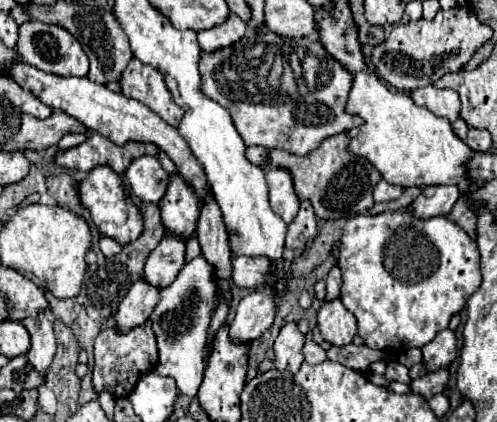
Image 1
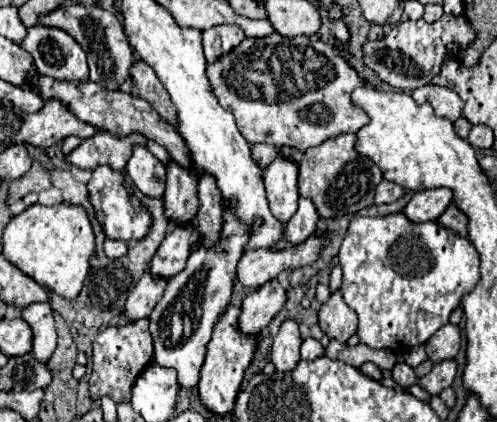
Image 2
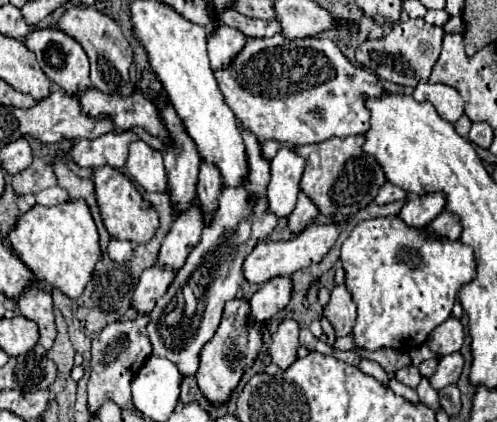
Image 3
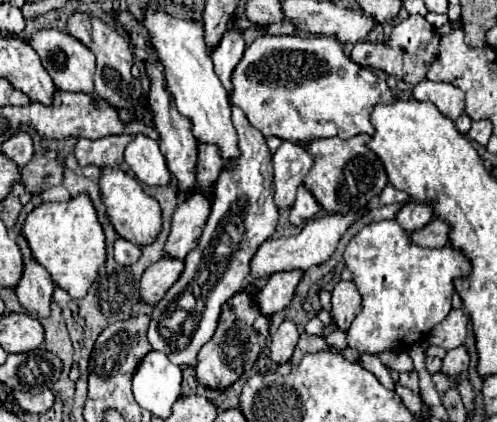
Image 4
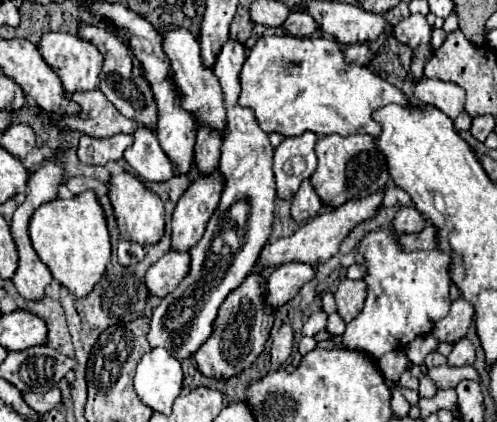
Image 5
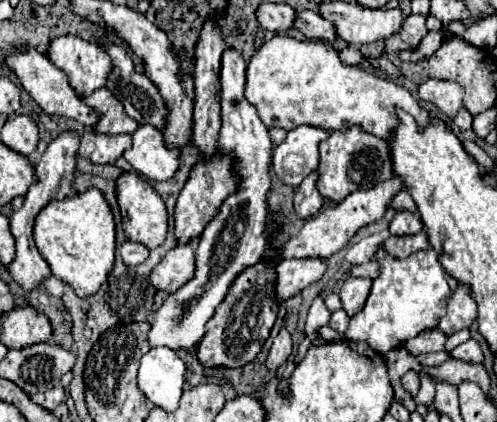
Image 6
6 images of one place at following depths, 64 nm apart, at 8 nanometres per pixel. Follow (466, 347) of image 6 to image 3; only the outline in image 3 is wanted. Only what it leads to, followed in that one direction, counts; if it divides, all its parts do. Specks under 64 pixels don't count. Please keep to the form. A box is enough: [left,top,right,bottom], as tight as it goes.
[428,352,464,390]

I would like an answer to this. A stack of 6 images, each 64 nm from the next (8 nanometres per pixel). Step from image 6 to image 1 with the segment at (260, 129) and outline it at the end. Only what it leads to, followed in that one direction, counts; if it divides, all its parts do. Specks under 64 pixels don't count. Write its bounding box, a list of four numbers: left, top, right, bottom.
[150,14,246,398]

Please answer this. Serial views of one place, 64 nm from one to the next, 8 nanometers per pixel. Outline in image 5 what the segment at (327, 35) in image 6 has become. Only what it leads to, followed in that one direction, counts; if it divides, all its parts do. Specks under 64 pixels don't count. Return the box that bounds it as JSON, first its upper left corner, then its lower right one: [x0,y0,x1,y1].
[282,12,316,36]

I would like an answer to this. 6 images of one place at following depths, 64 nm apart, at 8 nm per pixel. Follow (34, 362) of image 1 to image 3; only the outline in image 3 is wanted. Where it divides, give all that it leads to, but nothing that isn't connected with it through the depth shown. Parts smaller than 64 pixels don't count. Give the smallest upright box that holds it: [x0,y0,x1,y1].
[18,286,56,352]

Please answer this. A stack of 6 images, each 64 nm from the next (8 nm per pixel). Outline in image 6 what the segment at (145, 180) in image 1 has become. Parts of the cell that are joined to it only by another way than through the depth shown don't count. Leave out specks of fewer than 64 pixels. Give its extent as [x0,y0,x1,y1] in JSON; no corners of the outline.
[124,124,178,180]

